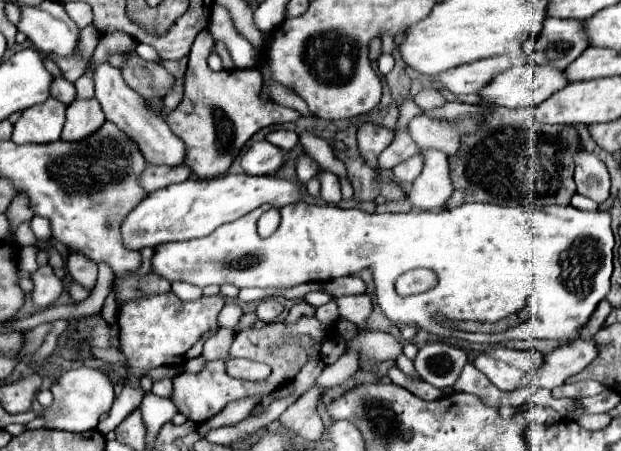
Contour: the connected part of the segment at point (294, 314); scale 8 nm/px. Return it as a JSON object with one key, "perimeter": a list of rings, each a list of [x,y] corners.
{"perimeter":[[[300,300],[298,304],[292,306],[292,310],[288,312],[288,318],[284,320],[284,324],[294,324],[298,318],[313,317],[316,314],[316,308],[304,300]]]}

